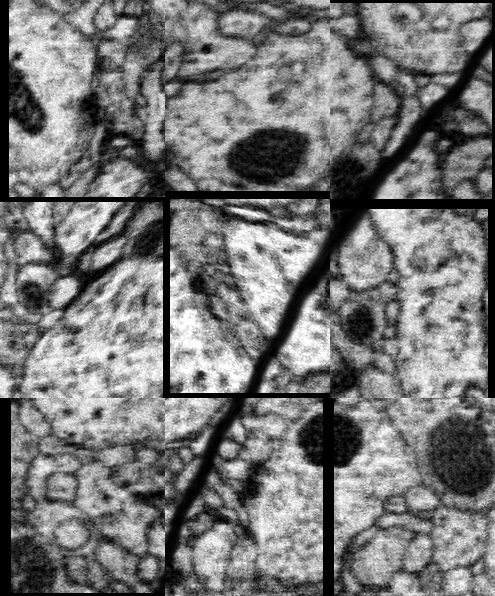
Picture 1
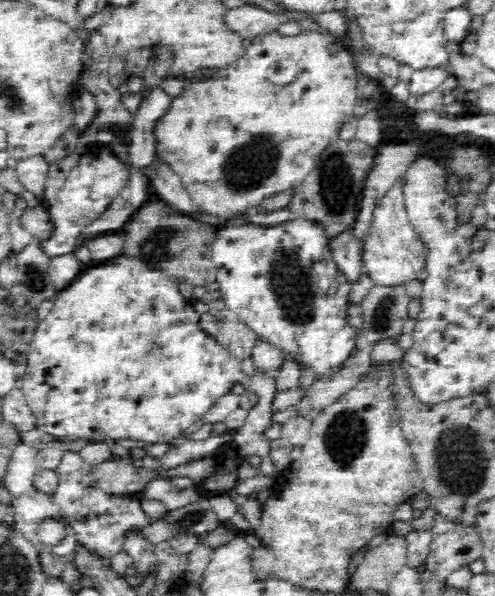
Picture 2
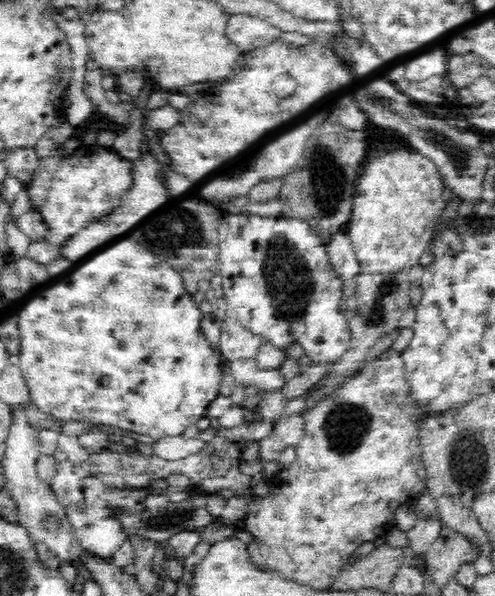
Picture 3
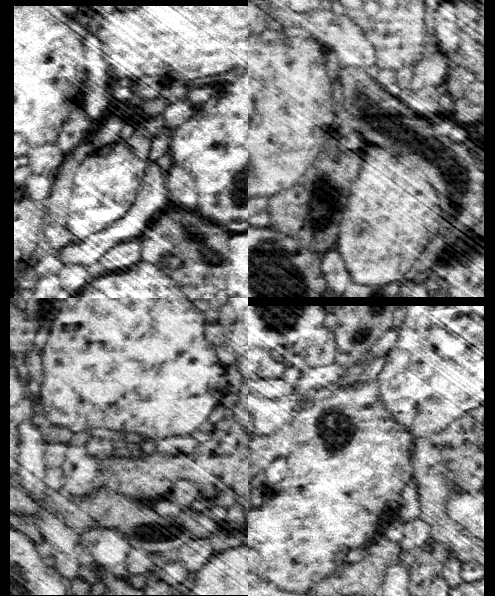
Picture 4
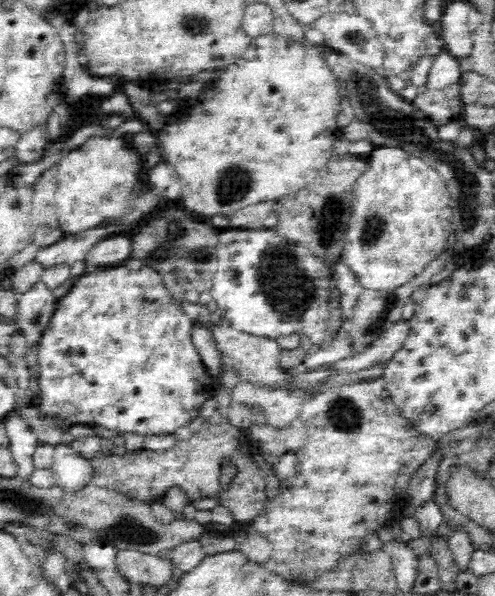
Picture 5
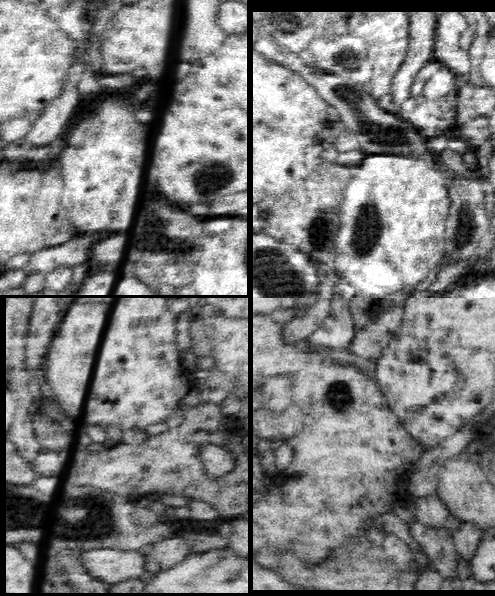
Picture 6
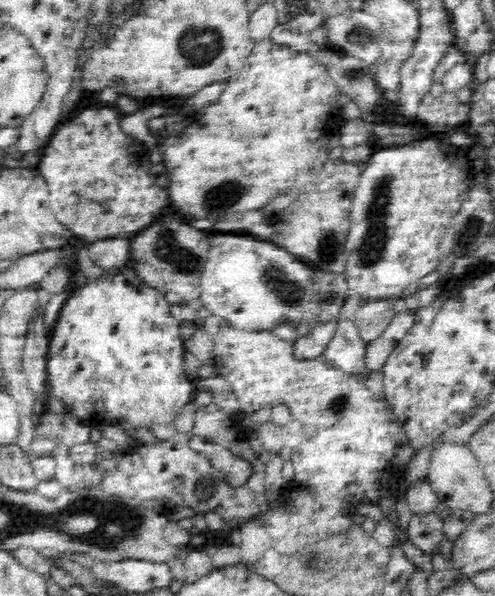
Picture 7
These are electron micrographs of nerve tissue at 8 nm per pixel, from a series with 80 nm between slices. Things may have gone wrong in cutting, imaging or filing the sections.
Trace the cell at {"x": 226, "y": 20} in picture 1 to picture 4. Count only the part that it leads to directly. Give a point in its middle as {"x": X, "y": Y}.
{"x": 248, "y": 17}

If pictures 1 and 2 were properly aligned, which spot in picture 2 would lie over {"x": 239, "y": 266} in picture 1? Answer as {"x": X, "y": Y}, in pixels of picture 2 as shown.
{"x": 228, "y": 276}

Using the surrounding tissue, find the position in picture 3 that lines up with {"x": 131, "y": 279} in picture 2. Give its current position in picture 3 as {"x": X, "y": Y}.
{"x": 127, "y": 261}

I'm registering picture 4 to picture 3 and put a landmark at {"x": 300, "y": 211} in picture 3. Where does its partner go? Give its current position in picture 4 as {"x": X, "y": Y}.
{"x": 294, "y": 219}

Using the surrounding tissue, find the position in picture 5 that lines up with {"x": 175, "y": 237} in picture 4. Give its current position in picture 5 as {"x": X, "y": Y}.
{"x": 162, "y": 232}

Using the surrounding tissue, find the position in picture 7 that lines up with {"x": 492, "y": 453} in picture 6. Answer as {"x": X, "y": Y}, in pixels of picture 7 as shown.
{"x": 488, "y": 444}

